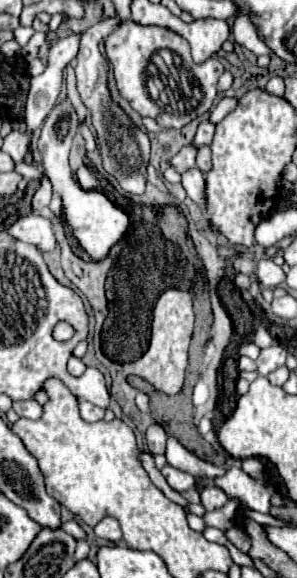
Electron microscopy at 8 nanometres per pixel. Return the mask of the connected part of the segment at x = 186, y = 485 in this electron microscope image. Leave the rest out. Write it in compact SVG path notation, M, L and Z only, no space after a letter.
M170 465L162 467L162 475L166 477L168 485L170 485L174 491L178 491L178 493L184 493L184 491L188 491L190 487L196 485L196 479L194 479L192 475L188 475L188 473L180 471L180 469L174 469L174 467L170 467Z

